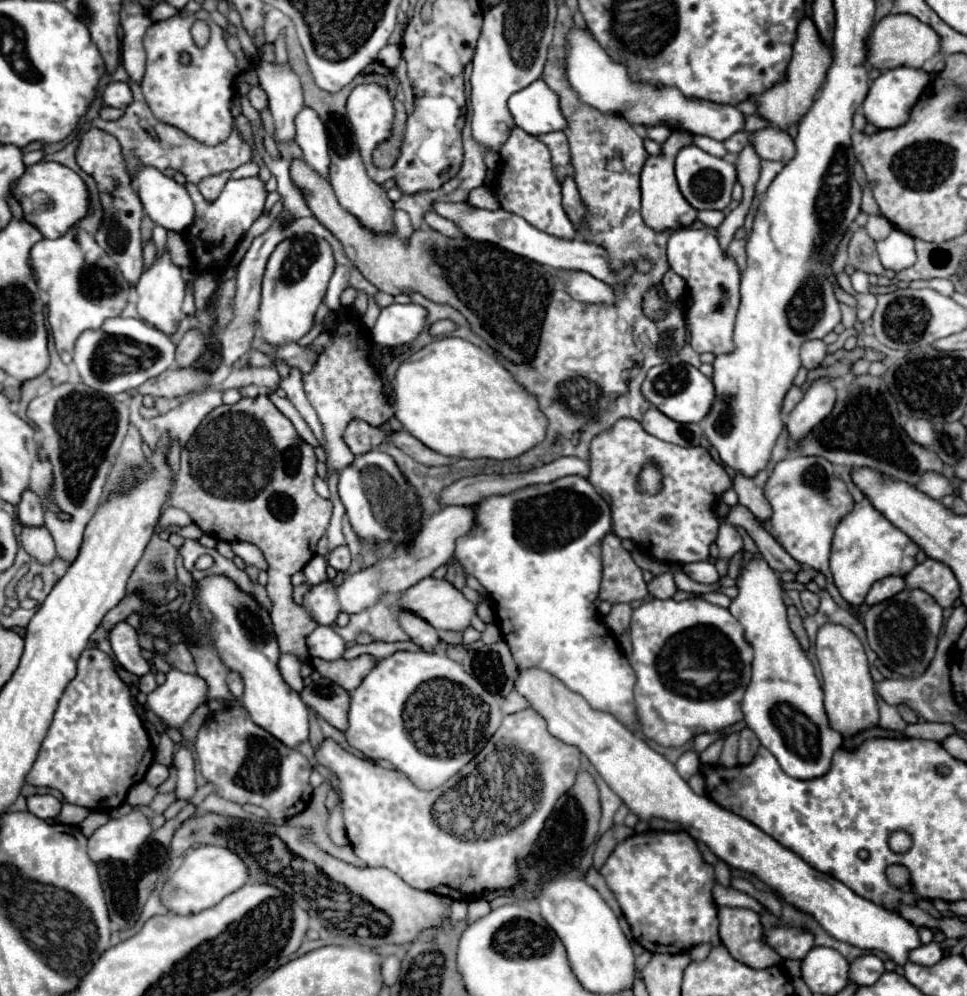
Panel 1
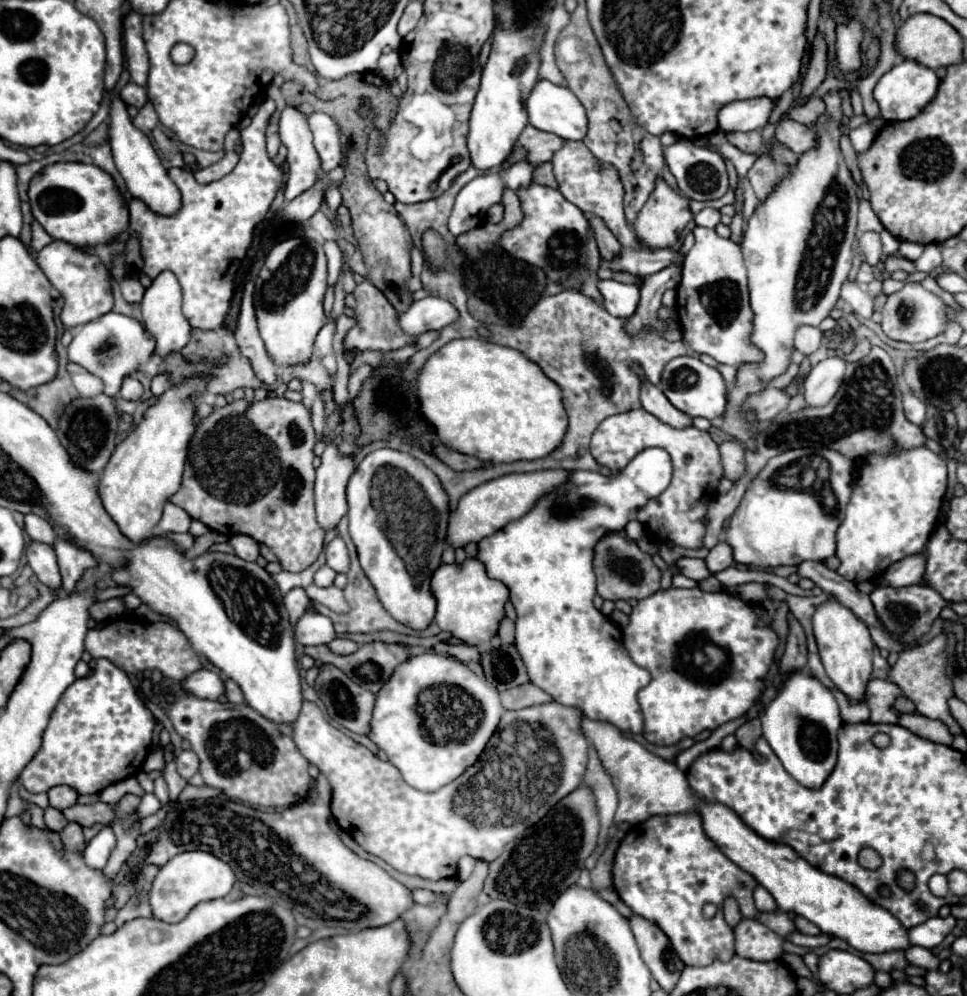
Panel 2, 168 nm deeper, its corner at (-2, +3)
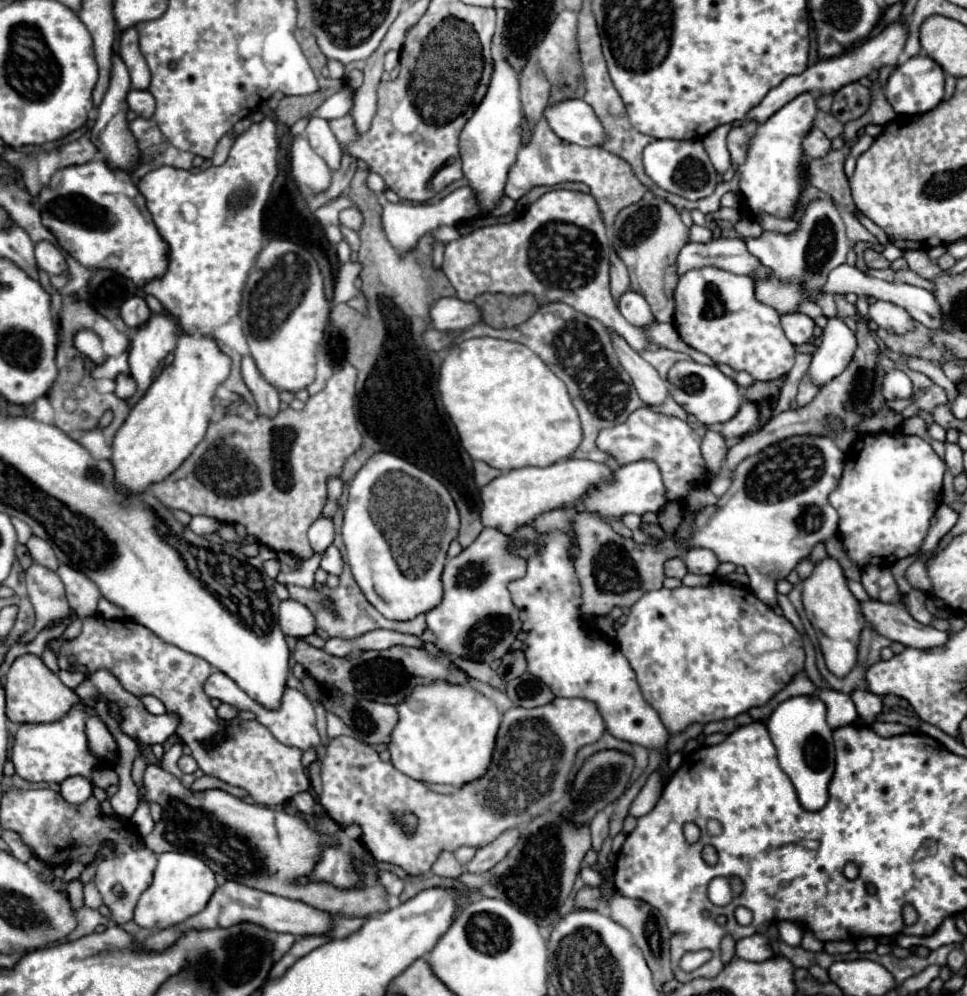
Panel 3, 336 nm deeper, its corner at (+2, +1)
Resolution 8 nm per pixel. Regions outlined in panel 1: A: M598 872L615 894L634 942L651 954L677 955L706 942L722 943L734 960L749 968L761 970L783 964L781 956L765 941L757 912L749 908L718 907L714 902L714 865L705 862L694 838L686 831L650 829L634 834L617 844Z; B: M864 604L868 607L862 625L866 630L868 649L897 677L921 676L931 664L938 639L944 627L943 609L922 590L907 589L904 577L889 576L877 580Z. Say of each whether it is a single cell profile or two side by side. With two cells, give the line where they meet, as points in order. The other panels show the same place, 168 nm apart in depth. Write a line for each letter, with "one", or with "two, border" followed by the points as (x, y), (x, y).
A: two, border (718, 907), (716, 912), (718, 920), (717, 933), (720, 942)
B: two, border (905, 586), (896, 594), (868, 607)

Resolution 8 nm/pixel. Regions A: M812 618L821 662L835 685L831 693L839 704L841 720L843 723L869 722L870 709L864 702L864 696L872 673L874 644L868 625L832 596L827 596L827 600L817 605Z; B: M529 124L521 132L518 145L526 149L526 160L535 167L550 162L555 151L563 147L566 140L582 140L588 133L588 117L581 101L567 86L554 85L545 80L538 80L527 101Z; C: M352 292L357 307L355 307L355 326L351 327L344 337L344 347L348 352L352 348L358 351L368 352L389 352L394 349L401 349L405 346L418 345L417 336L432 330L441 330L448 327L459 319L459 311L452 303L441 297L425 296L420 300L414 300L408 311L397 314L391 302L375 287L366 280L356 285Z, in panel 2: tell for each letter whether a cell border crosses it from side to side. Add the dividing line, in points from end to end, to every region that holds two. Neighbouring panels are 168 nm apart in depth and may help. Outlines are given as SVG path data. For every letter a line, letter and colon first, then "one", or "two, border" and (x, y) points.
A: two, border (834, 688), (836, 687), (844, 692), (854, 701), (863, 701)
B: two, border (529, 124), (536, 128), (553, 132), (565, 140)
C: two, border (398, 314), (397, 324), (409, 335), (416, 336)

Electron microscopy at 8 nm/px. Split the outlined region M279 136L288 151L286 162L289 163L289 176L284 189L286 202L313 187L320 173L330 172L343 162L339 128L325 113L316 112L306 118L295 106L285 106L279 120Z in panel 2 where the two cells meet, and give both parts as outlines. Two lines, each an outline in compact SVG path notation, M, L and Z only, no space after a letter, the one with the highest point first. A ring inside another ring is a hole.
M285 106L281 112L279 136L288 151L286 162L289 163L289 176L284 198L289 202L313 187L320 176L321 164L308 118L295 106Z
M316 112L309 116L308 124L314 137L315 149L319 154L320 172L330 172L343 162L341 160L339 128L332 117L322 112Z

